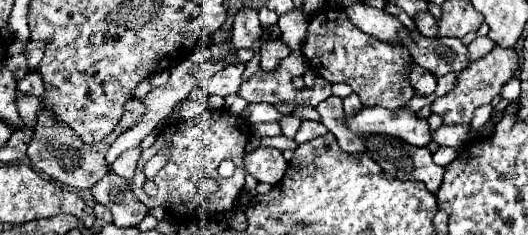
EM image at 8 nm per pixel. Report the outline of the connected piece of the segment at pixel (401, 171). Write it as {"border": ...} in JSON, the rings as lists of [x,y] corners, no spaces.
{"border":[[[368,134],[368,138],[364,138],[366,144],[366,154],[376,160],[382,170],[398,180],[408,180],[408,178],[418,178],[426,184],[428,190],[438,190],[442,184],[442,174],[444,174],[444,166],[434,164],[432,160],[432,152],[428,148],[418,148],[412,146],[408,142],[400,142],[400,138],[388,138],[386,134]]]}

